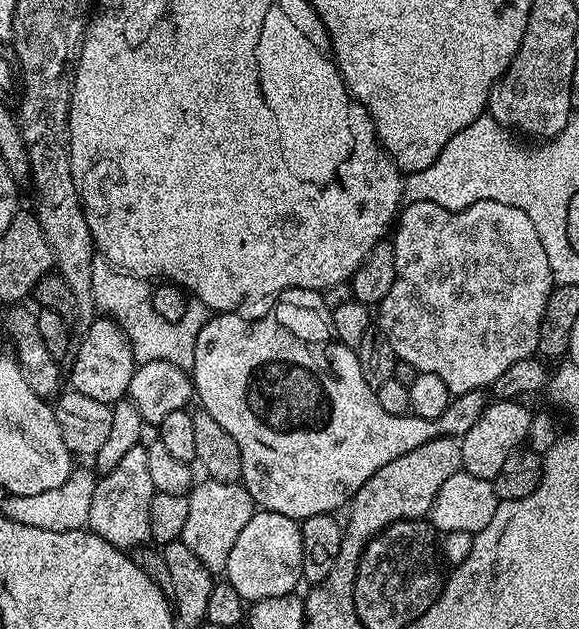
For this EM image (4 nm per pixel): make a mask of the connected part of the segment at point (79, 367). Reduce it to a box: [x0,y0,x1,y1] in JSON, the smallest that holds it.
[69,315,136,406]

